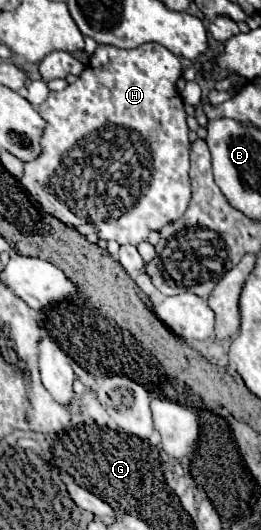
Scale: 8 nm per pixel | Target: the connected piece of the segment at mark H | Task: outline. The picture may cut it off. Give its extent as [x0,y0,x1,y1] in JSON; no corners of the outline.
[22,43,190,245]

